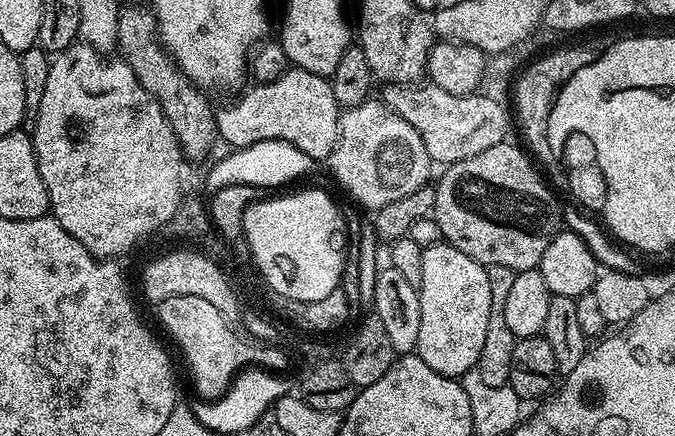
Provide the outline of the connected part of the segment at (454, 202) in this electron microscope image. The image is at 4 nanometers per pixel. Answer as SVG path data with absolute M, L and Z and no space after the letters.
M505 142L490 146L490 150L474 154L474 158L447 165L441 171L444 173L441 174L440 181L439 176L435 181L436 201L432 207L432 216L438 222L438 230L447 243L462 250L462 254L474 258L479 264L510 266L510 270L515 273L539 268L542 254L546 254L546 246L550 246L550 242L562 228L560 204L556 201L555 194L536 173L537 165L530 159L529 153L517 144Z

